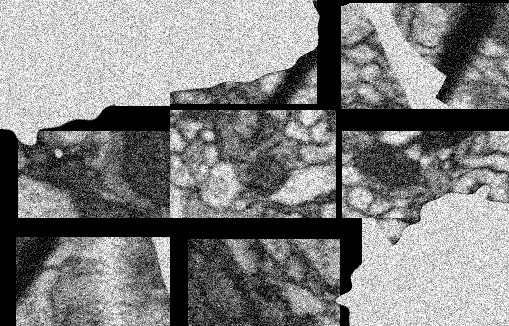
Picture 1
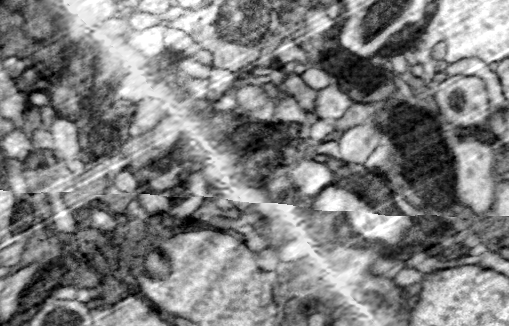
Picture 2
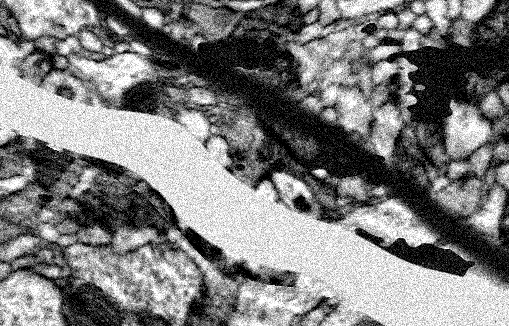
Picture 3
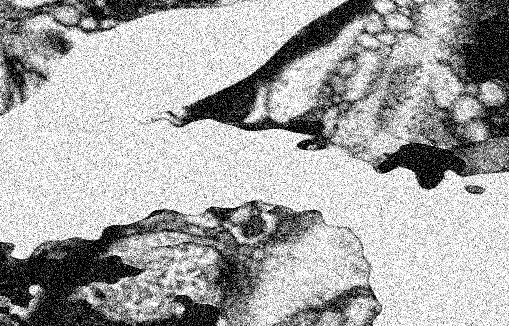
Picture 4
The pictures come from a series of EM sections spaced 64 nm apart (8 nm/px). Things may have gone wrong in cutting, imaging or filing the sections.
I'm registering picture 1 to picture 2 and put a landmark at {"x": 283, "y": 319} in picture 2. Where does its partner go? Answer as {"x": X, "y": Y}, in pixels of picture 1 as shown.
{"x": 64, "y": 321}

